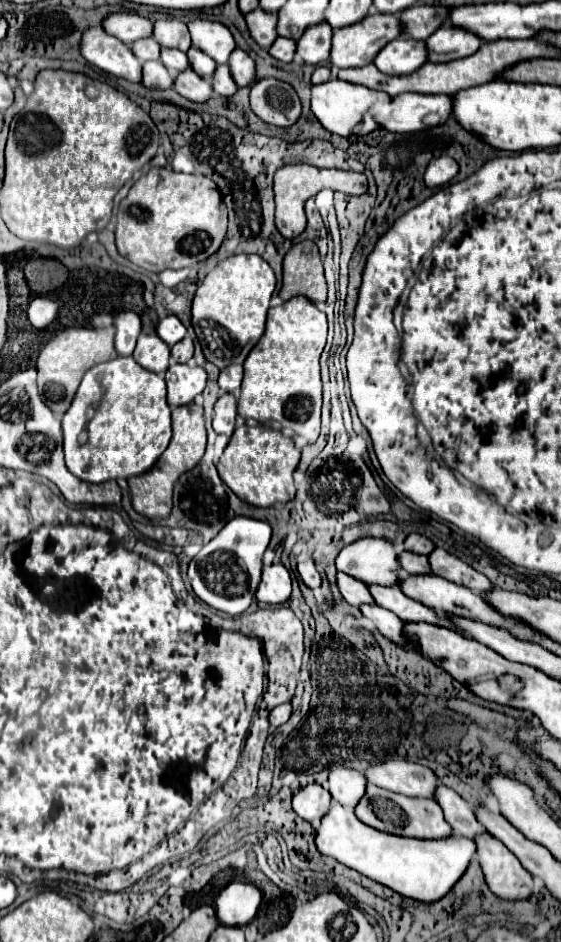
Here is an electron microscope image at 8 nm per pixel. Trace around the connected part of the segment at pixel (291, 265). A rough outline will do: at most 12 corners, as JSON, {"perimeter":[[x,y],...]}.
{"perimeter":[[315,242],[293,244],[283,260],[279,296],[327,300]]}

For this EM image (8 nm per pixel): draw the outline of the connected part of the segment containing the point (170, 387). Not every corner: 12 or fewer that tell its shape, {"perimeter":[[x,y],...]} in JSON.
{"perimeter":[[171,364],[165,372],[171,408],[203,392],[201,366]]}

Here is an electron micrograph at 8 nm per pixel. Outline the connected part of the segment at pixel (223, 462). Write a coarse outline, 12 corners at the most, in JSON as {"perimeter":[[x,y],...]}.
{"perimeter":[[235,428],[221,480],[259,508],[295,498],[293,440]]}

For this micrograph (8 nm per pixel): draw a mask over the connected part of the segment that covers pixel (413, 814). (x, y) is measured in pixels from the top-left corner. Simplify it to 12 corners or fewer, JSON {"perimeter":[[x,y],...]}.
{"perimeter":[[367,784],[363,824],[411,838],[453,832],[435,800]]}

